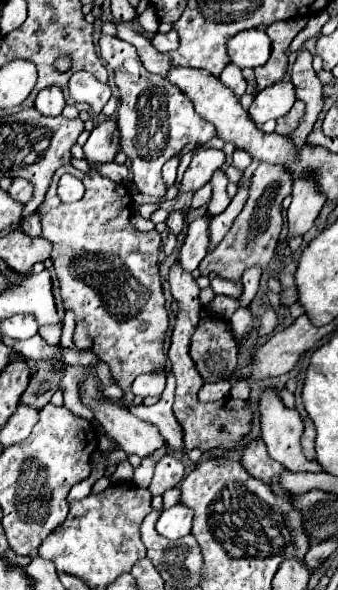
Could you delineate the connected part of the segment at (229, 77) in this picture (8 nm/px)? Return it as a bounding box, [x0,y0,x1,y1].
[220,63,247,100]

